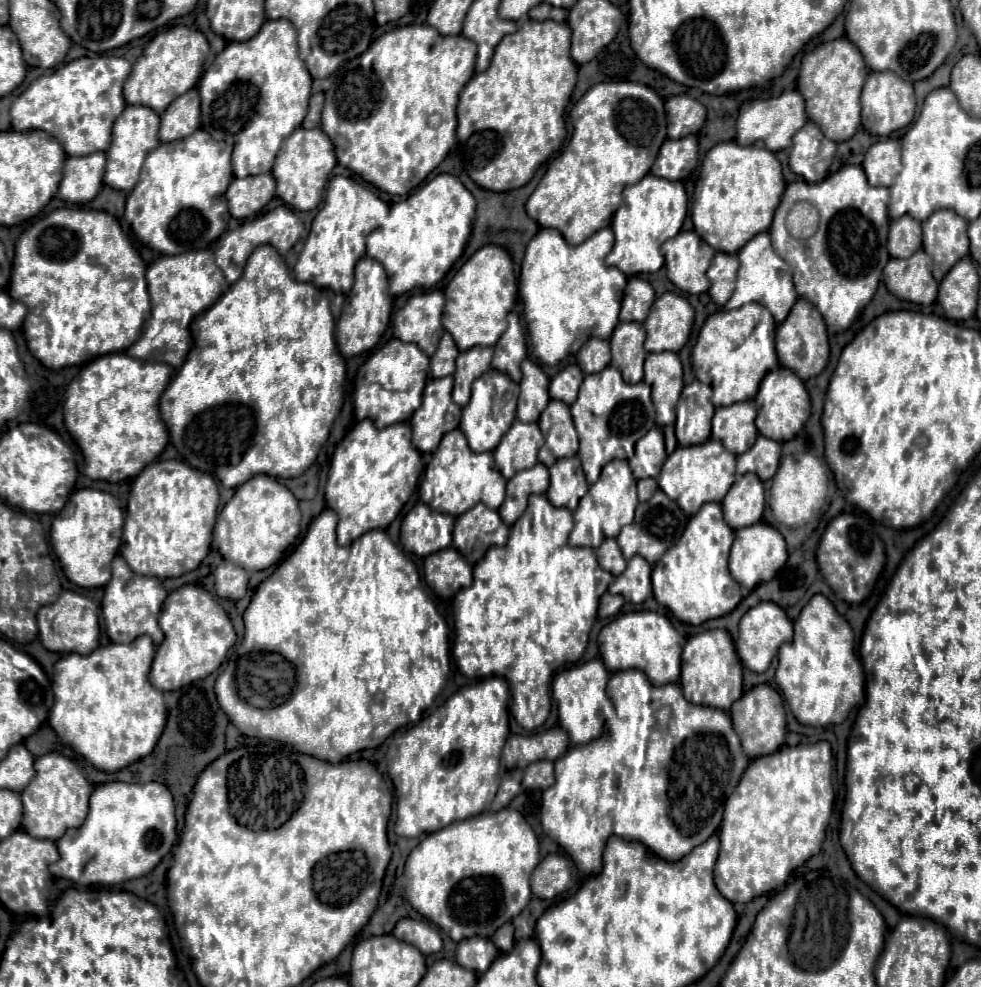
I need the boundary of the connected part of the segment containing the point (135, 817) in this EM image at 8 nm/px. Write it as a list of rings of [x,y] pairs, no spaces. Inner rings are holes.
[[[120,781],[102,783],[90,795],[90,813],[84,825],[80,829],[68,829],[56,843],[60,859],[52,863],[50,873],[70,879],[80,887],[121,884],[150,873],[172,849],[174,841],[176,811],[166,785],[156,781],[144,785]]]

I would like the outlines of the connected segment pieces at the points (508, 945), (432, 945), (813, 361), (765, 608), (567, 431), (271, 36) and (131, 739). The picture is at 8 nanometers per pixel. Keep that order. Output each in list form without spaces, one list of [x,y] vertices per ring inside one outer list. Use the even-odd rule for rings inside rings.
[[[506,923],[504,927],[500,927],[500,931],[496,931],[492,935],[492,941],[500,951],[508,953],[514,947],[514,927],[512,927],[512,923]]]
[[[402,919],[396,923],[392,935],[404,943],[412,943],[424,955],[432,955],[432,953],[438,953],[442,949],[442,939],[440,939],[438,931],[424,921]]]
[[[798,299],[788,319],[784,319],[784,323],[776,322],[774,349],[776,349],[778,367],[796,371],[796,375],[804,381],[810,377],[816,377],[828,363],[828,333],[820,311],[816,311],[816,307],[806,299]]]
[[[762,601],[756,607],[752,607],[742,619],[740,619],[740,635],[736,641],[736,651],[744,663],[744,667],[748,667],[754,673],[764,673],[770,665],[770,661],[774,659],[774,655],[778,653],[778,647],[786,641],[792,639],[792,621],[788,619],[786,611],[772,603],[772,601]]]
[[[550,401],[540,417],[540,429],[546,443],[538,453],[538,461],[552,467],[562,457],[574,457],[578,451],[578,435],[572,423],[570,407],[560,401]]]
[[[288,19],[266,21],[260,33],[242,43],[228,43],[222,53],[216,55],[214,63],[203,73],[198,91],[202,99],[202,129],[206,129],[214,139],[226,135],[224,141],[234,147],[232,151],[232,169],[236,177],[270,173],[276,153],[282,141],[302,125],[302,119],[308,109],[312,77],[304,67],[304,61],[298,57],[296,29]]]
[[[140,635],[128,645],[98,647],[92,655],[70,653],[54,665],[56,703],[48,723],[64,743],[106,773],[120,771],[150,755],[164,731],[164,693],[148,681],[152,659],[154,643],[148,635]]]

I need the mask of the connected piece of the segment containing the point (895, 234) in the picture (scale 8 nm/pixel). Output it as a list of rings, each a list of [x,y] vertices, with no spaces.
[[[904,215],[900,219],[894,219],[890,223],[890,235],[888,235],[888,253],[890,257],[908,257],[922,249],[922,231],[920,221],[912,219],[910,215]]]

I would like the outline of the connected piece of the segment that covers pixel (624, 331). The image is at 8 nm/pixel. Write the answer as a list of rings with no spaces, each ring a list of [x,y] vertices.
[[[618,323],[610,339],[612,365],[622,373],[626,383],[638,383],[644,377],[644,339],[646,331],[642,323]]]

